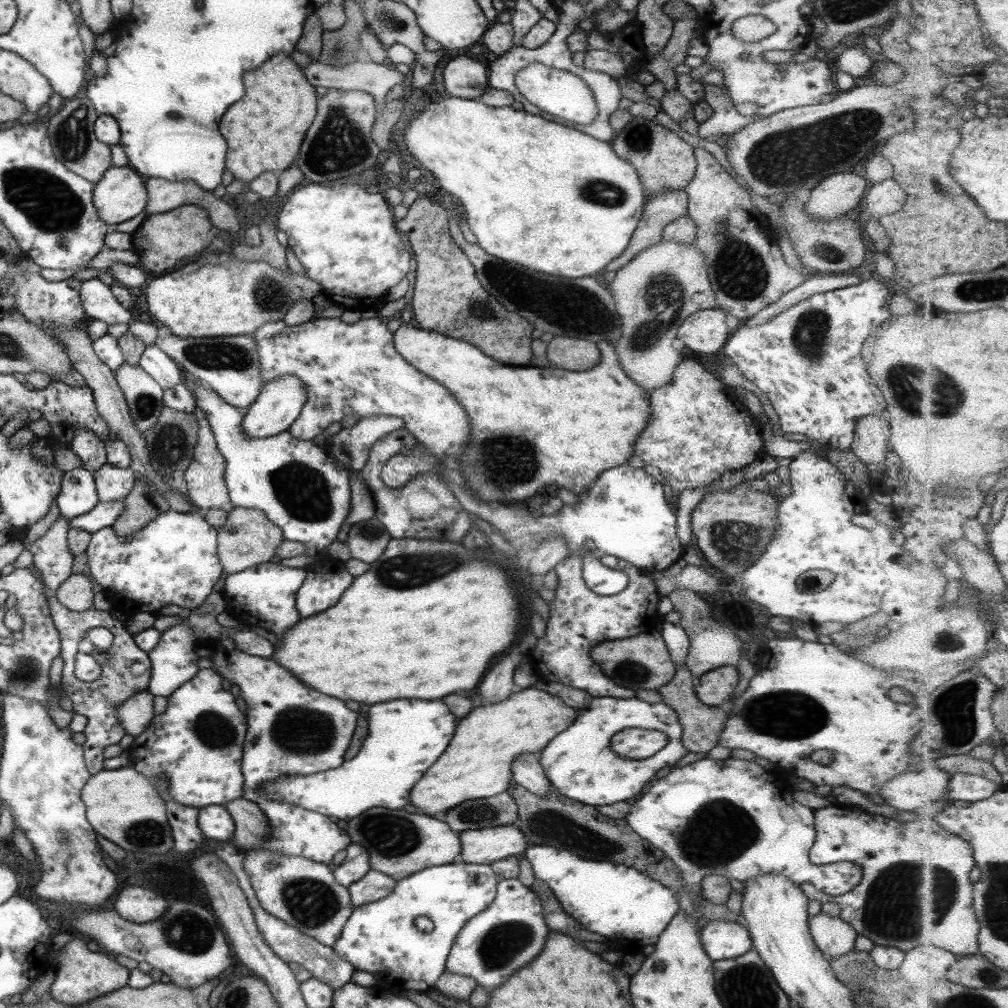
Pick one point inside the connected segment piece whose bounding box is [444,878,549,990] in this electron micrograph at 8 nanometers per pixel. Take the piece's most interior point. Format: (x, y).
(490, 946)

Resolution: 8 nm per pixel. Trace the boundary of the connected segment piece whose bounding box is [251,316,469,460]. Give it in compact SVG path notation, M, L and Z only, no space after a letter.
M377 316L360 318L351 324L343 323L339 317L317 317L295 326L287 326L282 320L275 320L261 324L251 337L255 340L261 384L277 376L295 376L305 387L306 402L299 416L286 430L293 438L311 441L313 437L321 434L328 424L341 422L349 415L357 417L357 420L371 415L385 415L403 420L403 426L409 434L413 435L418 444L425 447L429 455L437 457L438 460L445 455L459 456L463 442L469 434L469 424L463 408L443 386L419 374L397 355L393 349L393 334Z

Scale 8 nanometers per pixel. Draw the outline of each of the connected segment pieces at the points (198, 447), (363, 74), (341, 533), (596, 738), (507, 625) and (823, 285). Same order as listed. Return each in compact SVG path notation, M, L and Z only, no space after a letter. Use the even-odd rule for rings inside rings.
M196 407L192 414L197 419L197 442L195 442L195 448L193 448L193 460L184 471L189 502L196 510L201 512L207 508L219 508L219 510L225 510L228 513L233 506L231 506L231 501L229 501L227 487L223 479L225 461L216 448L216 442L213 438L211 427L207 423L207 419L205 419L205 413Z
M313 61L302 68L305 78L313 86L346 90L359 90L369 93L374 104L384 103L387 92L396 84L403 85L408 74L399 73L388 63L378 64L373 61L350 61L341 67L323 65Z
M351 472L349 482L351 496L350 509L345 520L341 523L336 536L336 540L343 543L345 543L347 533L354 522L367 520L375 514L373 497L371 497L371 492L369 492L363 480L358 478L358 476L354 476Z
M608 696L592 697L587 708L577 709L577 717L575 717L573 723L565 730L558 732L541 749L538 759L553 789L559 792L559 794L575 800L575 802L589 804L589 806L603 806L613 804L614 802L621 802L621 800L630 802L640 795L641 788L645 786L648 780L664 772L665 766L668 769L674 766L679 761L679 758L687 754L688 750L683 747L682 740L680 739L681 733L682 728L677 720L677 714L661 701L649 704L635 697L628 699L618 699ZM631 727L660 730L665 734L667 742L661 750L657 750L649 758L643 758L643 760L625 760L625 758L619 758L609 748L609 739L611 739L613 734L619 732L619 730Z
M390 538L383 552L377 557L375 562L370 564L369 569L359 576L354 576L353 581L337 602L337 606L327 608L325 612L319 612L315 616L309 616L305 620L299 620L297 624L293 624L283 640L279 650L275 648L273 652L273 660L279 662L285 668L291 668L291 672L295 674L295 678L299 678L303 684L315 688L321 694L339 698L339 700L355 700L355 702L363 702L363 704L373 704L373 702L387 702L387 700L395 700L395 698L421 698L421 700L437 700L443 698L455 690L471 690L477 686L479 678L483 676L483 672L489 668L489 664L503 654L511 642L517 638L517 632L521 630L521 602L519 602L519 589L513 586L513 578L507 574L506 566L499 566L497 562L483 562L479 558L479 554L475 554L477 550L469 550L463 547L461 543L448 540L429 540L429 539L395 539Z
M852 272L809 275L799 286L793 288L793 290L789 290L785 294L781 294L773 304L761 308L751 318L742 321L741 325L751 327L759 325L759 323L763 324L765 321L773 318L773 316L778 315L779 312L797 304L797 302L804 301L809 296L813 296L813 294L837 290L838 288L859 282L861 282L859 275Z

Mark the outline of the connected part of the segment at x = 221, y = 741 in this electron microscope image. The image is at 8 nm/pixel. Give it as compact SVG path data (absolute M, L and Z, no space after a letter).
M211 668L198 669L191 680L186 680L167 697L163 712L153 715L142 734L132 740L126 749L130 757L129 765L145 778L159 778L161 782L169 780L169 796L186 807L200 809L211 804L223 806L235 798L242 798L240 760L247 728L244 715L241 704L223 687L221 676Z

